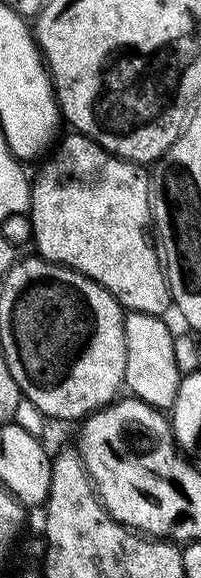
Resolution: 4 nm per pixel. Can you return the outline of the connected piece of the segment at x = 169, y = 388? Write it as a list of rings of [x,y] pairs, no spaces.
[[[125,312],[123,338],[127,346],[127,366],[125,367],[124,387],[134,400],[142,400],[158,410],[172,409],[175,394],[179,394],[182,372],[175,366],[174,329],[169,329],[168,319],[143,314]]]

